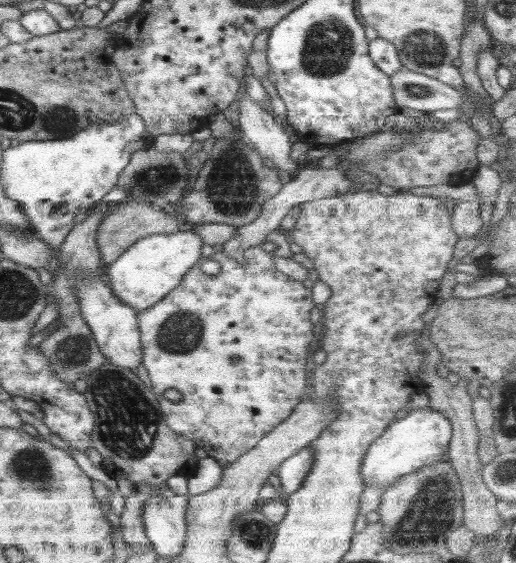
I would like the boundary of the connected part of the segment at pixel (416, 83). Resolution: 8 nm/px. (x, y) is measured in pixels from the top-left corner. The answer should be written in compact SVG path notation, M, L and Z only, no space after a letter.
M404 67L389 77L389 83L399 111L416 110L434 113L437 110L459 108L462 100L473 103L475 108L482 106L482 103L474 101L470 93L462 97L462 94L450 85Z

